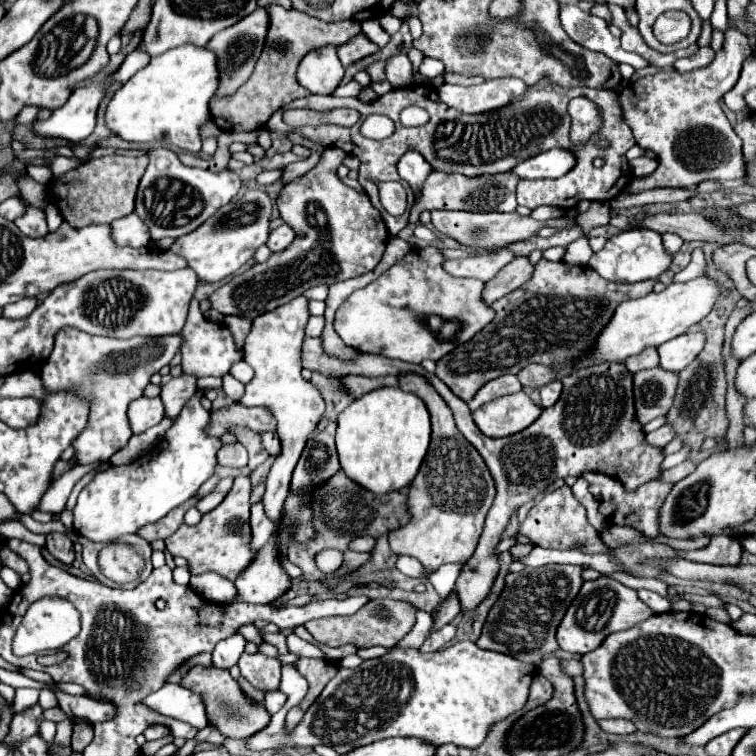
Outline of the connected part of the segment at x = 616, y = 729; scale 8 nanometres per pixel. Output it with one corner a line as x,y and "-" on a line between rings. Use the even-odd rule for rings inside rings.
603,719
598,723
606,732
617,735
630,735
637,730
631,721
626,719

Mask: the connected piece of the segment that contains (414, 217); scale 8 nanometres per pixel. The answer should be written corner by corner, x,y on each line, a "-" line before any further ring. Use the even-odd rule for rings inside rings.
431,169
427,175
423,189
419,191
419,199
411,207
409,223
417,223
421,211
435,210
457,210
461,211
501,211
509,213
517,209
515,201
515,187
517,187
519,177
513,171
507,173
497,173
497,175
479,175
479,177
467,177
461,173
443,173

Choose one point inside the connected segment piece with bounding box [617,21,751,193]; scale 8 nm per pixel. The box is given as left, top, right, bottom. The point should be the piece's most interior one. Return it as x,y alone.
677,115

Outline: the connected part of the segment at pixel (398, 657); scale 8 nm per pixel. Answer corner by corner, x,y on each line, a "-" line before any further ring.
459,641
435,653
397,647
383,657
363,661
357,669
339,669
293,731
285,729
281,709
247,745
253,751
329,745
345,755
387,737
419,737
431,739
437,747
445,743
477,747
495,723
525,707
535,671
531,663
483,651
473,641

